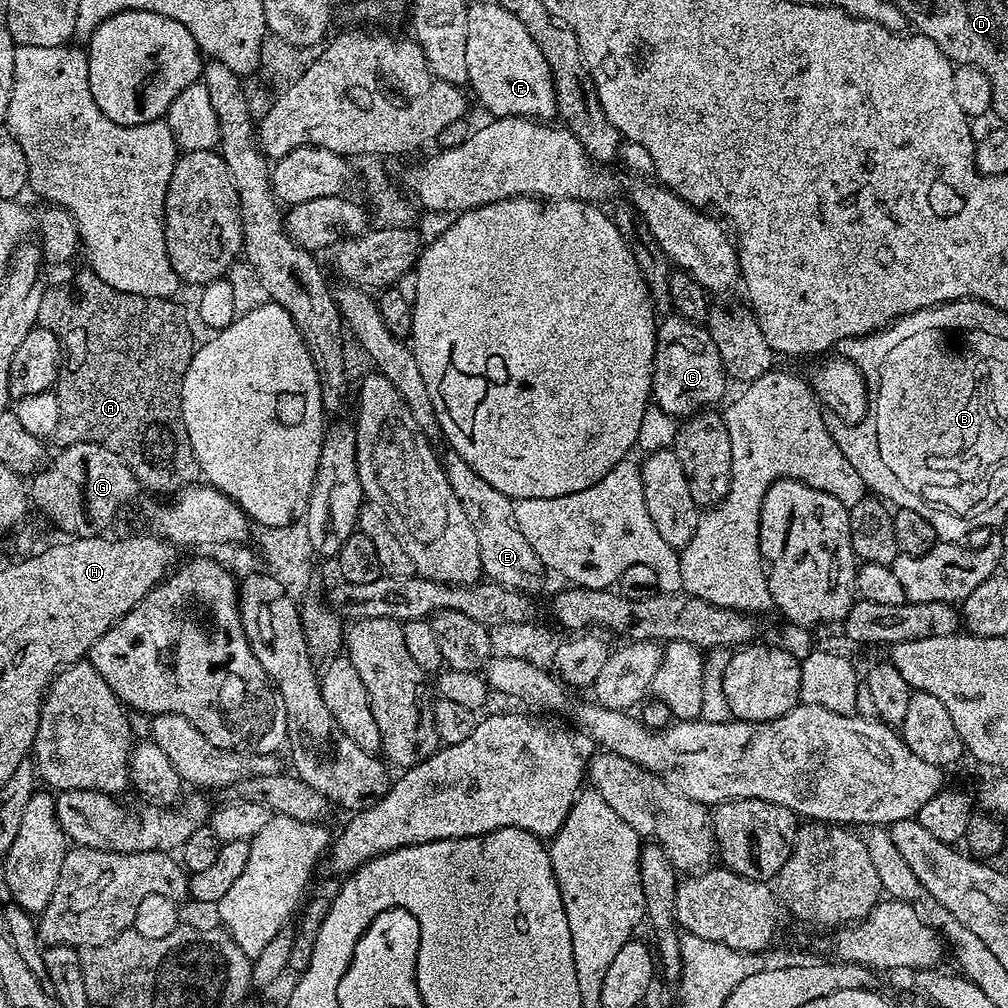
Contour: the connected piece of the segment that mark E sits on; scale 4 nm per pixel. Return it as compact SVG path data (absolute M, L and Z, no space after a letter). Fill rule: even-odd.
M448 450L445 453L442 467L450 482L450 490L454 490L454 498L458 498L462 510L466 510L466 518L470 518L474 535L478 537L481 573L493 584L501 584L525 594L536 594L546 577L546 569L538 554L534 554L530 542L522 538L522 530L518 530L514 522L512 497L502 494L502 490L494 490L494 486L478 475L457 452Z

